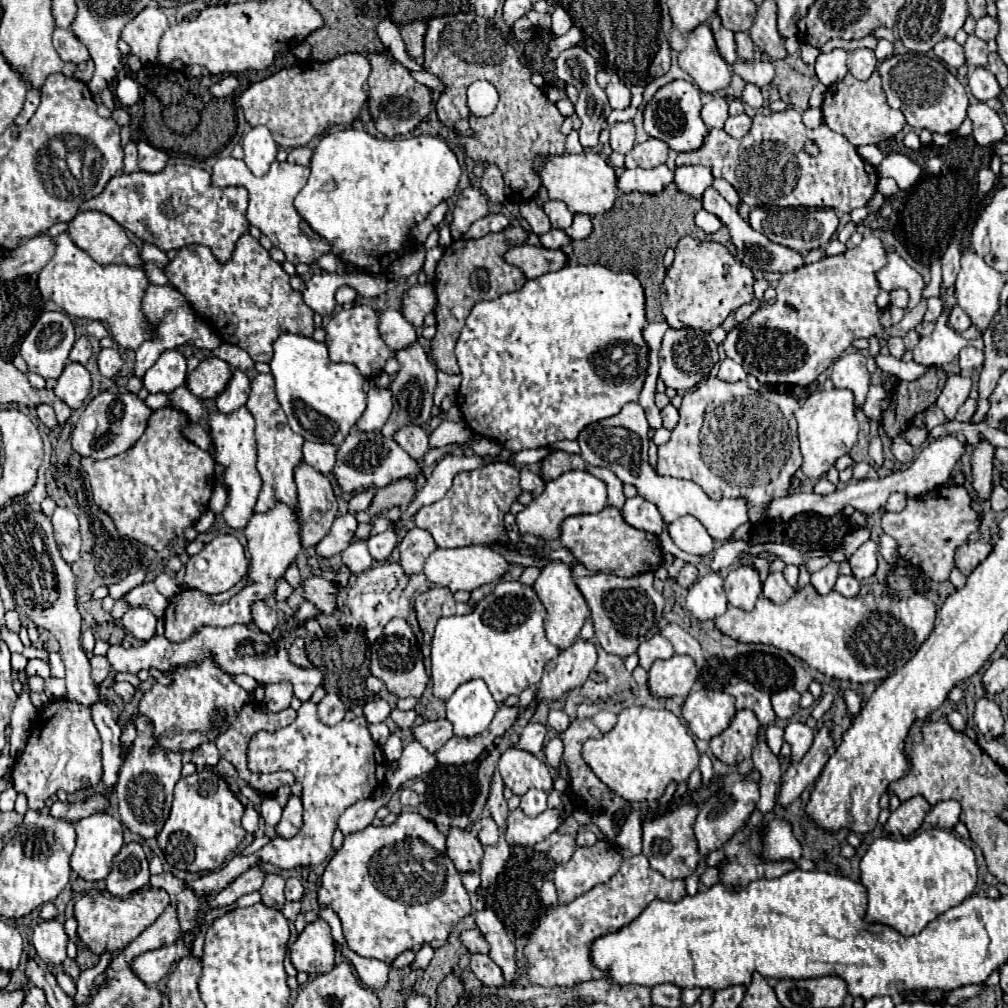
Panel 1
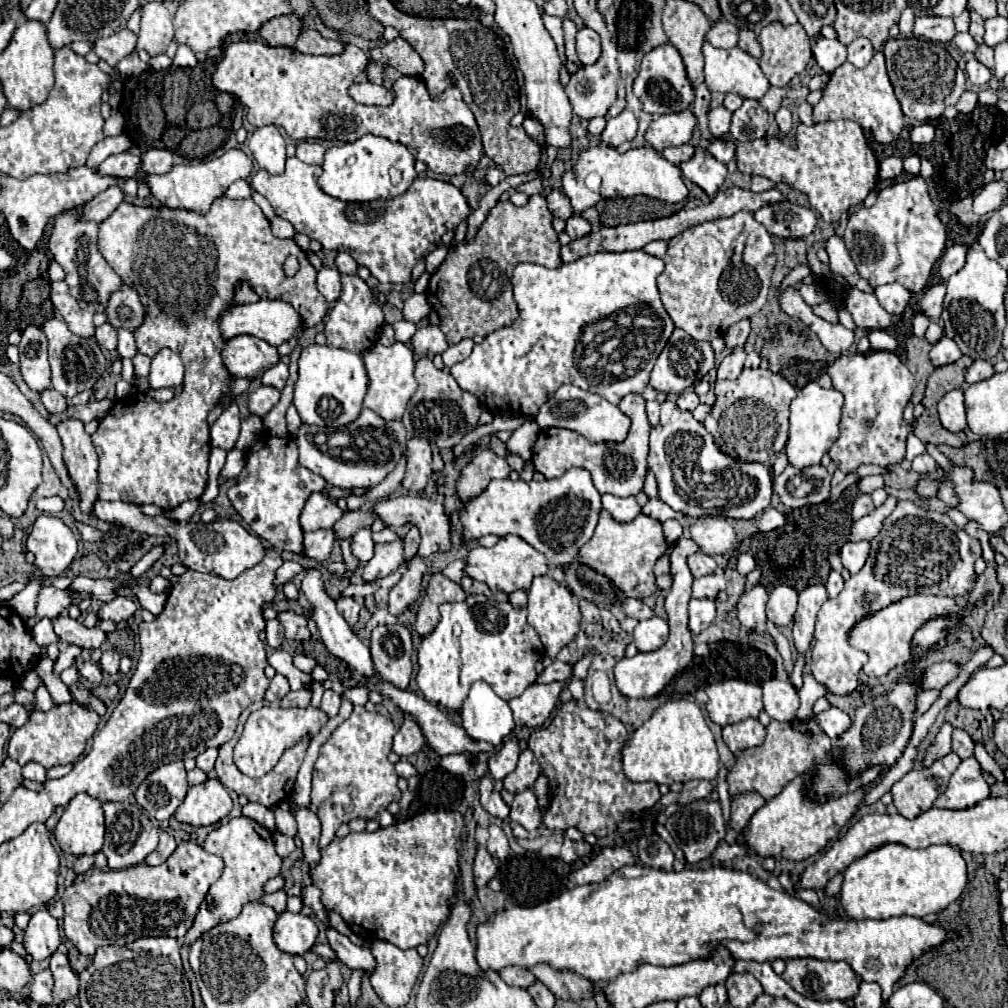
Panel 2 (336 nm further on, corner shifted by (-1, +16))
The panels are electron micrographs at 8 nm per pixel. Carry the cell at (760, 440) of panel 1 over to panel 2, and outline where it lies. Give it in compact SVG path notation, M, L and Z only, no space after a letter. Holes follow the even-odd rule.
M744 368L736 380L716 382L716 404L704 420L708 432L712 432L718 448L736 456L738 460L756 460L772 466L776 446L780 444L782 430L784 442L788 434L788 406L796 396L794 386L780 374L770 370Z

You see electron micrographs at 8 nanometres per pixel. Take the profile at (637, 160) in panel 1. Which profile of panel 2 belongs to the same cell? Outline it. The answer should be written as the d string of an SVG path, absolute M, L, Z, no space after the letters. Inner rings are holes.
M692 110L656 116L646 132L646 144L656 152L662 152L668 146L682 146L690 142L694 128L696 116L692 114Z

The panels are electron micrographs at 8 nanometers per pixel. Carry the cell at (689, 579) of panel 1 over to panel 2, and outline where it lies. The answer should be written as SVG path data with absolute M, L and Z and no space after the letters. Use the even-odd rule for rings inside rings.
M696 552L688 558L688 566L694 574L694 578L700 578L700 576L706 576L706 574L712 574L716 570L716 562L712 556L704 554L704 552Z

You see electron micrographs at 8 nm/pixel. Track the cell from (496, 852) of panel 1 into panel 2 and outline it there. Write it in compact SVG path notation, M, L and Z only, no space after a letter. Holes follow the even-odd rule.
M536 964L530 970L556 998L564 1000L584 1000L594 996L594 986L590 980L568 972L568 970L552 970L546 964Z

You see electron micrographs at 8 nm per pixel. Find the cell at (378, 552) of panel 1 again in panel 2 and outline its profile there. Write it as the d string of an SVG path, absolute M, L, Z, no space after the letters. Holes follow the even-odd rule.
M402 540L390 542L390 544L376 544L374 558L366 562L362 570L362 578L366 582L374 582L378 578L386 578L388 574L396 572L398 566L402 564Z

